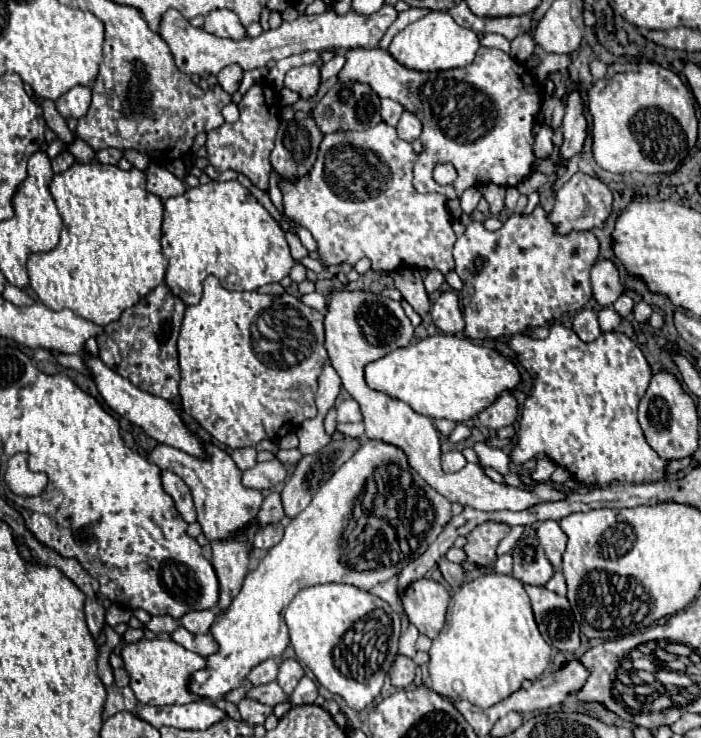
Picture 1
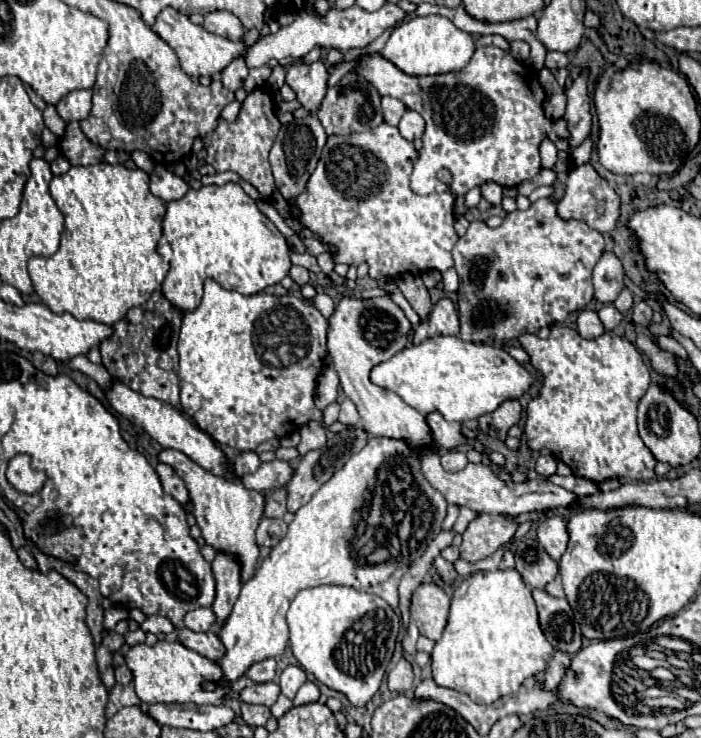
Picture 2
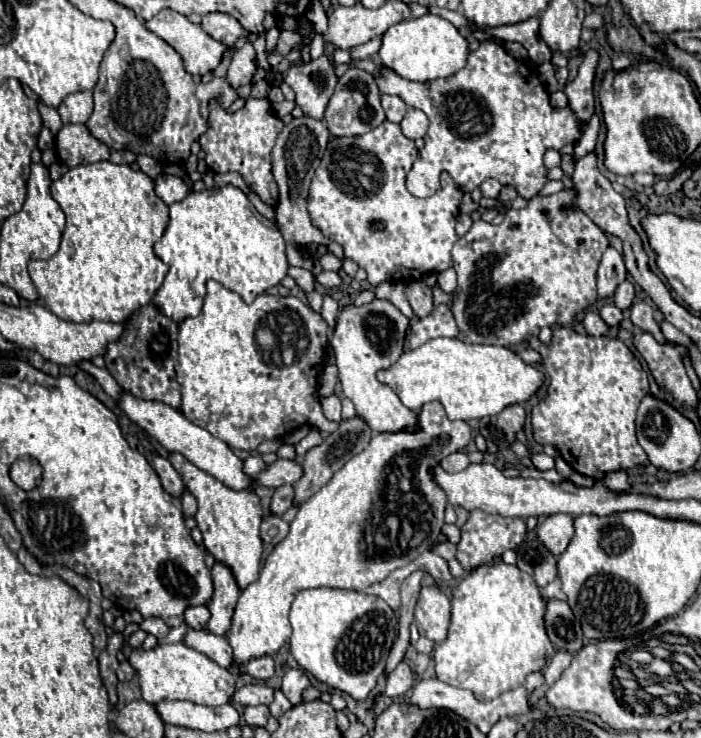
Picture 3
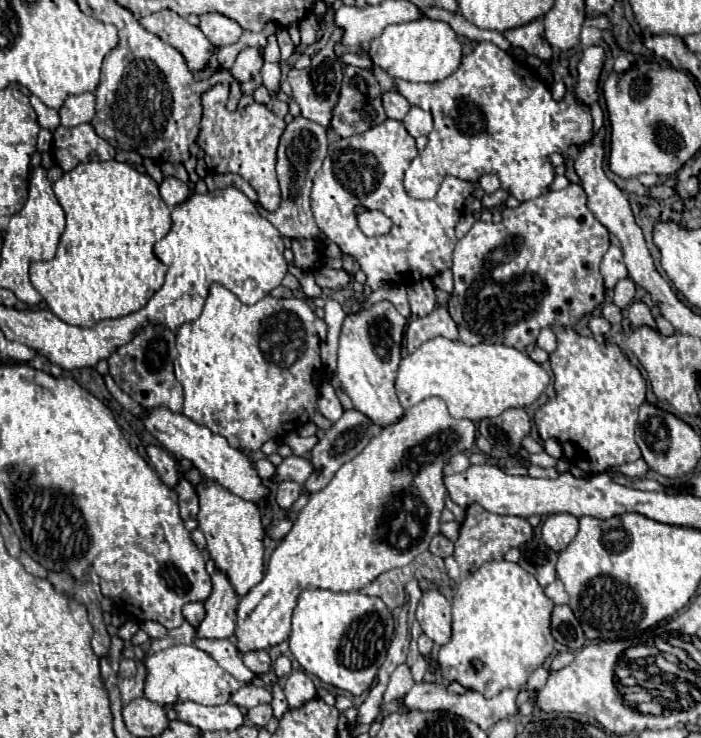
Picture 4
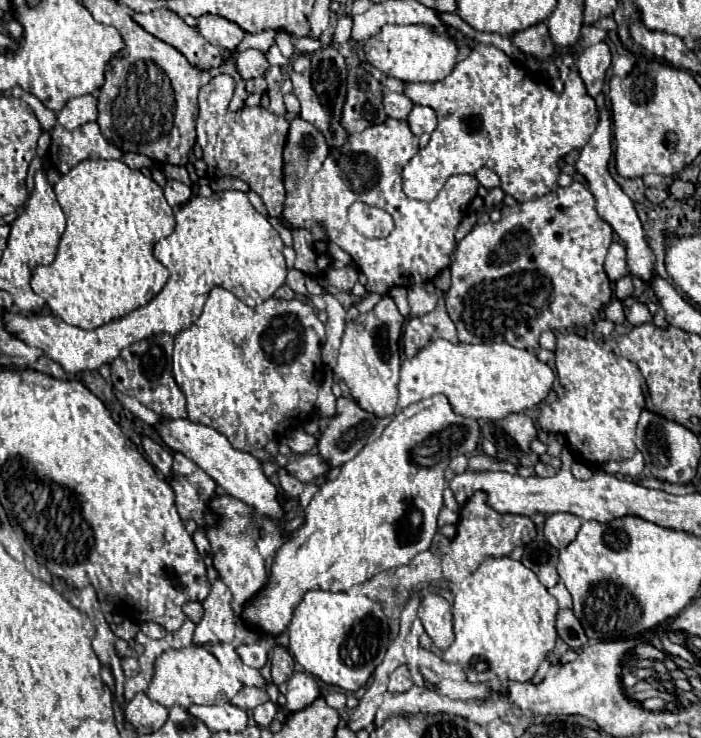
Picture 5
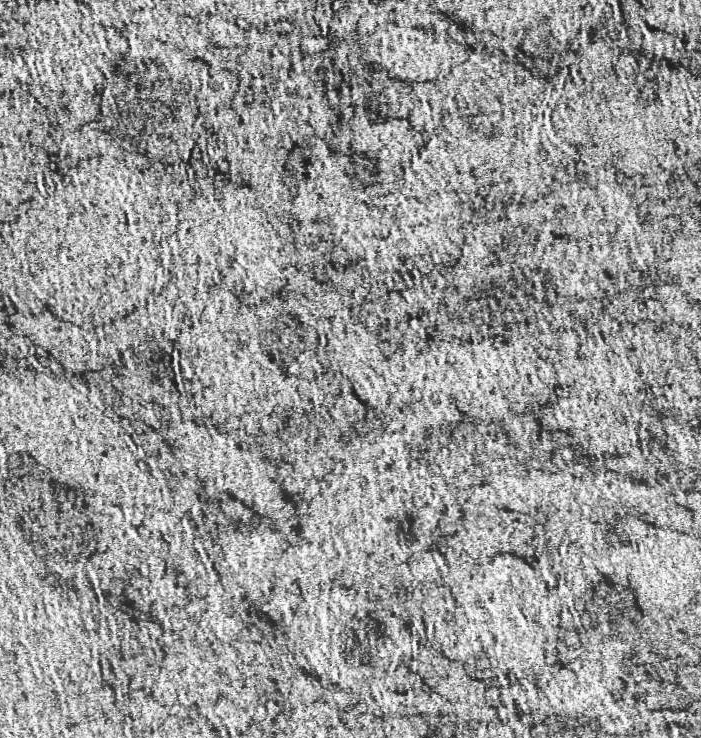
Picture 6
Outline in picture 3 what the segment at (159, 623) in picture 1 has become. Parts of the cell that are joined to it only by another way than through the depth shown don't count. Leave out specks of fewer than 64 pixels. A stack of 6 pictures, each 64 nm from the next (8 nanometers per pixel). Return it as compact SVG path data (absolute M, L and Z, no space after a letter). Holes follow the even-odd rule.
M146 618L146 620L140 624L140 628L142 628L144 632L148 632L148 634L154 634L156 638L164 638L164 636L170 632L168 624L166 624L164 620L160 620L160 618Z

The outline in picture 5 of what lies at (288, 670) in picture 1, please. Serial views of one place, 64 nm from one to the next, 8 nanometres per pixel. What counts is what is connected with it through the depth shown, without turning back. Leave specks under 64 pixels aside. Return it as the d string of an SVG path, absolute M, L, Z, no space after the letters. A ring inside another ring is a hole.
M294 672L286 682L286 710L296 712L316 700L318 684L308 672Z

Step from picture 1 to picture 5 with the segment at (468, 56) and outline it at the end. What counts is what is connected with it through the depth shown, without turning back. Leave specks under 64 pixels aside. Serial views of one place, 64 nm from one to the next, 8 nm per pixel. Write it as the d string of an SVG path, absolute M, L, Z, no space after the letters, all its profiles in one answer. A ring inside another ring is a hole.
M386 24L366 42L364 54L366 62L370 62L382 74L394 76L402 82L440 82L456 66L458 45L450 38L450 34L440 34L426 24Z

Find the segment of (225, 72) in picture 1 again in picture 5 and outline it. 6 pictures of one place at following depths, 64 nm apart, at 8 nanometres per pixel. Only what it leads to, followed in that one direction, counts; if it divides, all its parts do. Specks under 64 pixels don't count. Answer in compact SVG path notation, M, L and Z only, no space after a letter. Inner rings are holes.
M252 48L244 50L236 58L236 70L244 80L262 77L266 68L268 68L268 62L266 62L264 54L258 50L252 50Z

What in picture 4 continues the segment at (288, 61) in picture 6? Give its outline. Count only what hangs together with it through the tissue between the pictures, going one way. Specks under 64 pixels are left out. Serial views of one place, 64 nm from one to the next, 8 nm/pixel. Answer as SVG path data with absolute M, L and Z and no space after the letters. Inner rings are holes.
M276 34L268 36L268 44L264 48L264 60L266 62L280 62L280 48L276 42Z

